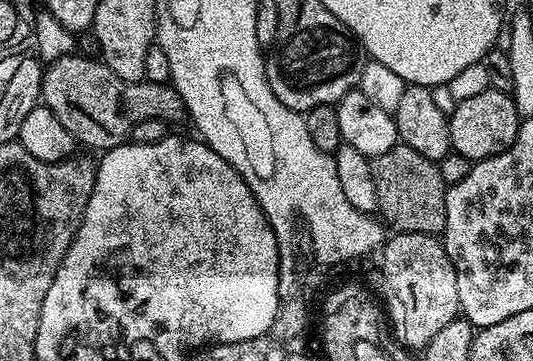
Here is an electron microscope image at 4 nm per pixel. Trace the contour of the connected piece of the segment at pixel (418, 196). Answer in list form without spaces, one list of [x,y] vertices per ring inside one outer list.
[[[396,145],[388,149],[388,153],[377,156],[372,166],[381,218],[387,224],[390,222],[395,232],[407,231],[408,233],[441,236],[446,227],[448,184],[440,177],[438,163],[428,157],[420,157],[416,149]]]

